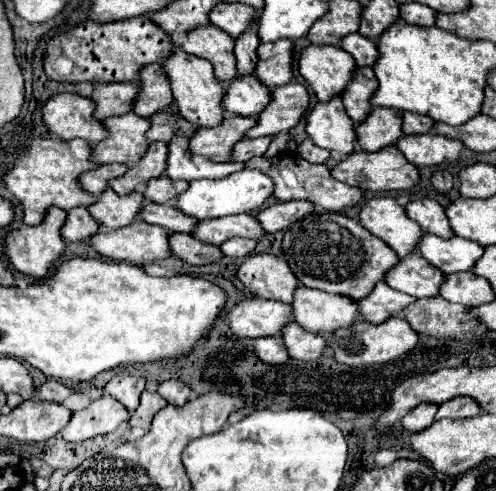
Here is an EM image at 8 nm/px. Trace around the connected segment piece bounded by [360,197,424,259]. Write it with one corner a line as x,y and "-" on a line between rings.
392,197
370,199
360,211
360,223
390,245
400,259
414,253
416,241
424,235
424,231
404,213
404,207

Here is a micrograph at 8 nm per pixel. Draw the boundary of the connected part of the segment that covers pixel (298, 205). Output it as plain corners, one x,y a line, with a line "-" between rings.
286,201
286,203
276,203
272,207
262,209
258,213
258,221
266,233
276,233
286,229
294,221
304,219
312,211
314,211
314,205
310,201

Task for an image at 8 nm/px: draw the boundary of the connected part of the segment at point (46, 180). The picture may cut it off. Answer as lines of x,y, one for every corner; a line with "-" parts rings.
52,137
30,139
30,147
16,157
16,167
4,175
6,187
22,201
26,225
40,225
50,207
60,207
70,211
80,205
88,207
96,203
96,197
88,195
88,191
84,191
78,183
78,177
82,173
98,167
98,163
90,159
90,155
92,147
84,139
72,139
72,141
62,141

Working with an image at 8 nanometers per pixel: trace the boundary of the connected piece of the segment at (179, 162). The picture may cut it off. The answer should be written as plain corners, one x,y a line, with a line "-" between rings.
176,135
168,145
168,167
166,175
170,179
182,181
196,181
196,179
224,179
230,173
242,171
246,163
214,163
206,157
192,155
188,143
184,143
184,135

